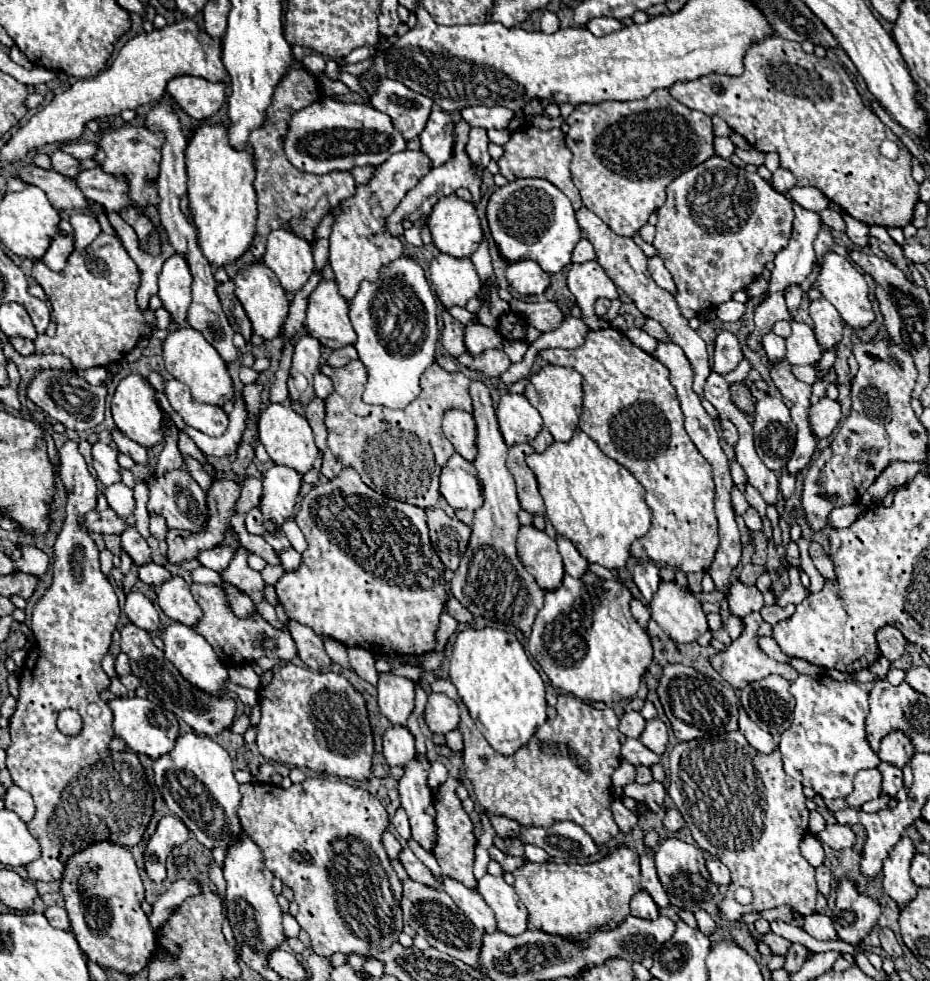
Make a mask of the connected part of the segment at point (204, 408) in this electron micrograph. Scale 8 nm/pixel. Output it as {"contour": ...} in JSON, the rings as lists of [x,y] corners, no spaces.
{"contour":[[[168,379],[166,397],[168,397],[172,409],[184,419],[186,425],[190,425],[210,437],[220,437],[226,431],[228,415],[222,411],[222,407],[202,405],[202,403],[194,401],[190,395],[190,389],[182,381]]]}

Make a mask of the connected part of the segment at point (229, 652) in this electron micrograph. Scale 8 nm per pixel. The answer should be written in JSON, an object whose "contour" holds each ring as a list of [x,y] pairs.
{"contour":[[[192,583],[190,589],[194,595],[194,601],[200,605],[200,609],[204,613],[198,619],[198,623],[194,625],[194,631],[212,645],[212,649],[216,651],[216,655],[220,657],[220,661],[224,665],[232,667],[232,665],[240,665],[240,661],[254,663],[254,659],[260,659],[260,657],[270,657],[270,659],[280,659],[280,661],[290,661],[296,657],[296,643],[290,633],[272,627],[262,617],[258,617],[258,619],[234,617],[234,613],[228,607],[226,595],[216,585]]]}

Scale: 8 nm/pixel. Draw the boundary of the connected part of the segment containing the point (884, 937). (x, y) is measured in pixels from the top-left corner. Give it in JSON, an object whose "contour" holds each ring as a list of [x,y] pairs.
{"contour":[[[878,929],[880,933],[880,941],[882,941],[882,949],[886,951],[888,957],[902,957],[902,947],[896,941],[892,929]]]}

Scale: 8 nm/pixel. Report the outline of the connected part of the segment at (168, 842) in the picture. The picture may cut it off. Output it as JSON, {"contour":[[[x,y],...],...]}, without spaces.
{"contour":[[[168,815],[160,819],[156,833],[152,835],[146,851],[144,851],[144,863],[148,877],[156,883],[162,883],[166,877],[166,857],[168,853],[188,841],[188,827],[174,815]]]}

